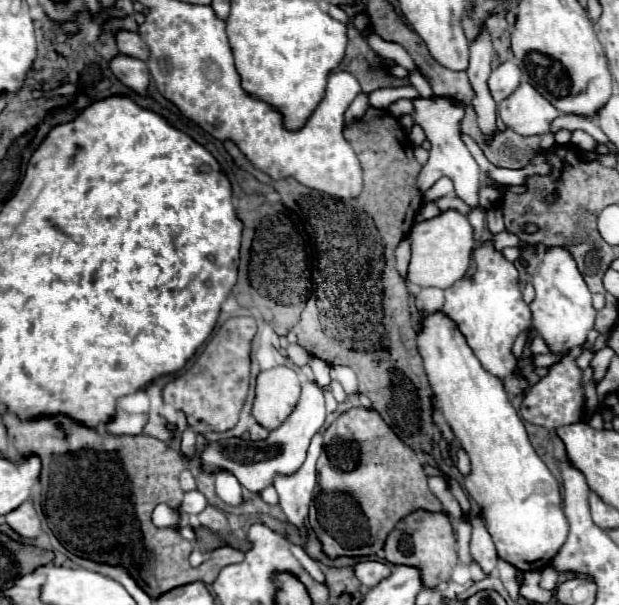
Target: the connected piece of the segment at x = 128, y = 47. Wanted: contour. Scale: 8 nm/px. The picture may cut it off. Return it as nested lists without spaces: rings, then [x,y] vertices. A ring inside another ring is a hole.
[[[120,31],[116,35],[116,41],[118,41],[118,49],[120,49],[122,55],[128,55],[128,57],[134,57],[134,59],[140,59],[140,61],[146,61],[150,57],[150,49],[138,33]]]

